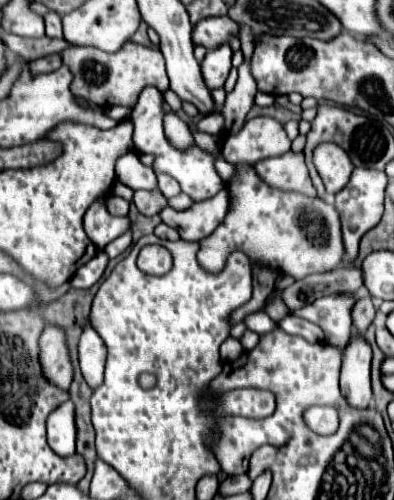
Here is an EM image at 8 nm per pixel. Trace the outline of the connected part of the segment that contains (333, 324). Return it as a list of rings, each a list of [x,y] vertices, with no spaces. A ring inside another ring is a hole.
[[[329,294],[323,296],[309,306],[295,310],[295,316],[301,316],[313,324],[317,324],[325,332],[325,340],[341,350],[347,346],[353,326],[351,326],[351,310],[355,306],[355,294]]]

